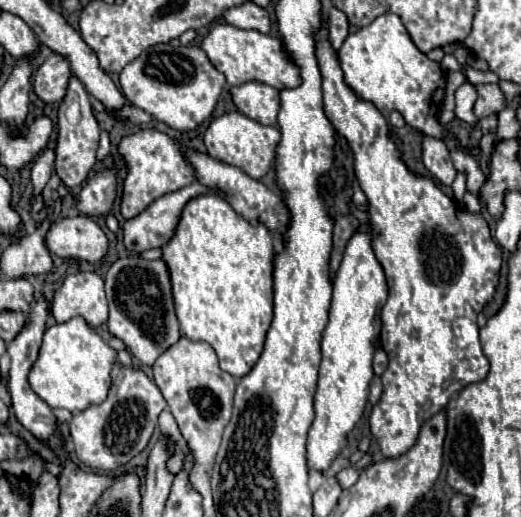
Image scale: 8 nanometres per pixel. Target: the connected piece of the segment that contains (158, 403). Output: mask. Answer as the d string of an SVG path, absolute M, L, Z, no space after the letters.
M116 362L112 368L108 398L102 404L92 404L86 410L76 412L70 420L70 436L78 460L96 472L114 472L128 464L146 448L164 408L166 400L154 380L150 380L140 368L126 368Z

